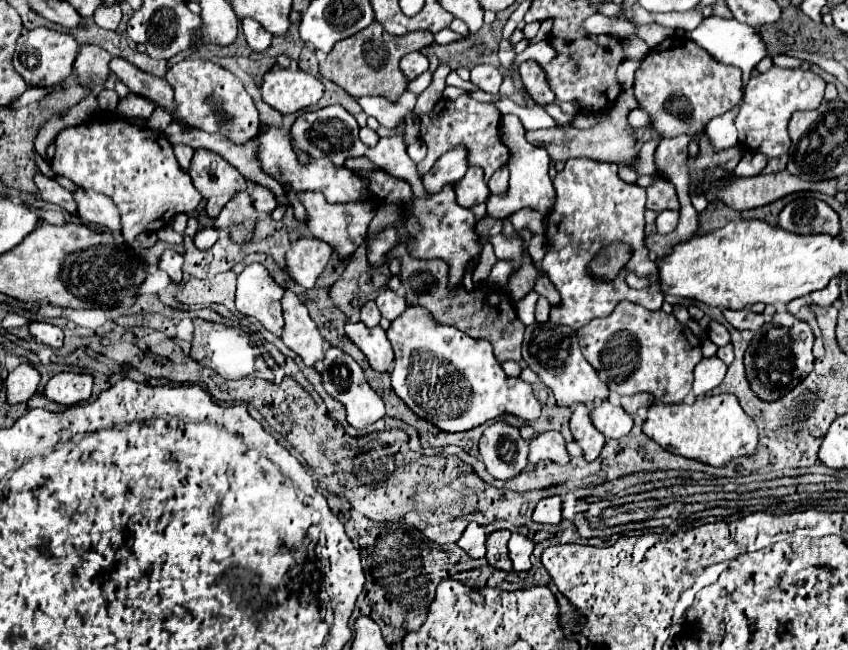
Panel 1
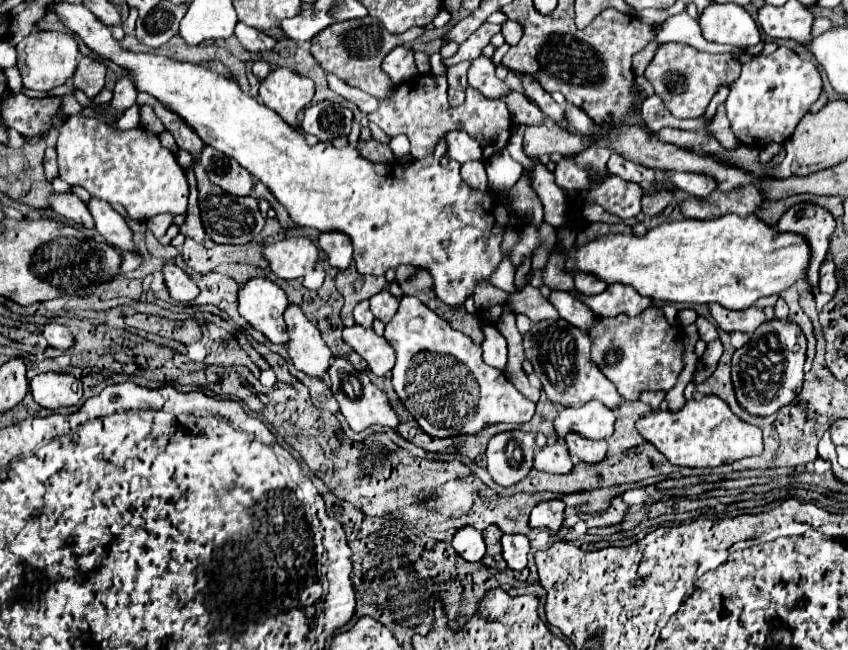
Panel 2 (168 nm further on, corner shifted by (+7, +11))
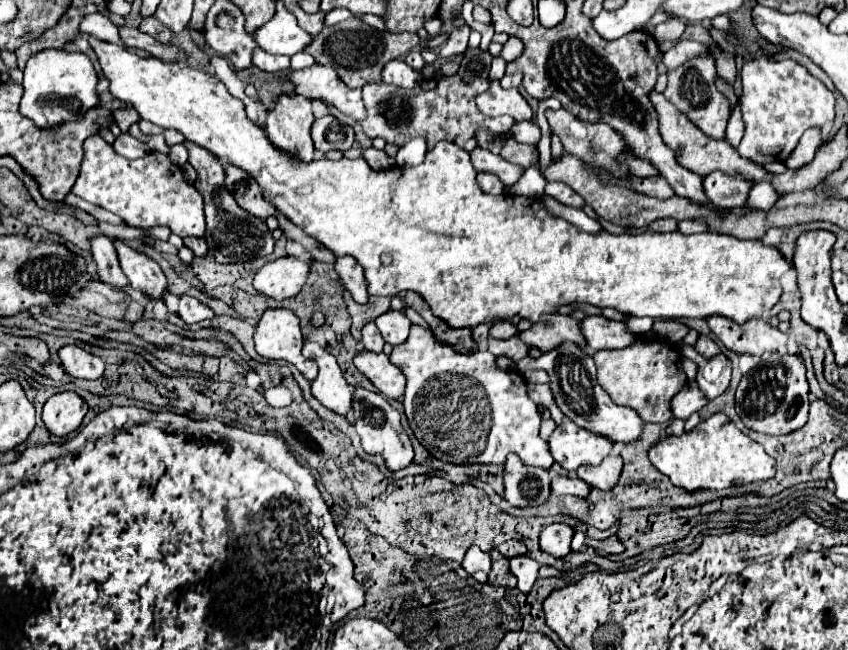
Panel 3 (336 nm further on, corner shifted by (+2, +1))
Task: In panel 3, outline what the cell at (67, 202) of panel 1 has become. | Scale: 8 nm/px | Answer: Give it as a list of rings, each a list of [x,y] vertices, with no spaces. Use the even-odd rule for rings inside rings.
[[[107,236],[91,238],[91,254],[93,254],[93,260],[97,262],[101,282],[107,282],[115,288],[123,288],[127,284],[127,276],[119,266],[115,246]]]

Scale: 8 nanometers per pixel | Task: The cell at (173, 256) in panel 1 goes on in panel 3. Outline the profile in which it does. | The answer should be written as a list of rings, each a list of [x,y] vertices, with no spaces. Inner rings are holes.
[[[181,294],[179,296],[179,316],[187,324],[193,324],[193,322],[199,322],[199,320],[213,318],[215,312],[207,304],[201,304],[197,298],[193,298],[189,294]]]

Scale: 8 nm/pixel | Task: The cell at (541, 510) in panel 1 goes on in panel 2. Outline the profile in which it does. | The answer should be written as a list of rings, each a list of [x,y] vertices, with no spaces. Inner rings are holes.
[[[562,500],[540,502],[538,506],[532,508],[530,528],[548,528],[552,532],[558,532],[564,520],[564,508],[566,504]]]

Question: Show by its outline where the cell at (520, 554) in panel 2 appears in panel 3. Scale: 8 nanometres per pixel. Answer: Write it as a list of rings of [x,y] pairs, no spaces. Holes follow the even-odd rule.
[[[517,554],[515,558],[511,558],[511,572],[517,576],[517,580],[519,580],[517,588],[519,588],[521,592],[527,594],[527,592],[531,590],[533,582],[537,580],[539,568],[541,568],[541,564],[535,562],[533,558],[527,558],[525,554],[523,554],[523,556]]]

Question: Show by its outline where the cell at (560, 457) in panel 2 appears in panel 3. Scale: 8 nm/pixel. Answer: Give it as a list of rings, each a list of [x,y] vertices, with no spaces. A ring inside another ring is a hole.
[[[555,476],[551,480],[551,492],[559,496],[577,496],[577,498],[587,498],[589,486],[579,478],[579,476]]]

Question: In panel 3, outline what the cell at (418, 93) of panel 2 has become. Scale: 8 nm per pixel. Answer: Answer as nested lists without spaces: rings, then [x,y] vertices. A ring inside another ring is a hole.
[[[447,76],[441,80],[429,78],[423,80],[419,86],[413,90],[403,90],[391,84],[367,84],[363,88],[363,102],[367,106],[367,118],[361,122],[365,134],[369,138],[381,136],[385,142],[391,144],[405,144],[411,138],[425,138],[427,140],[427,150],[435,146],[439,140],[447,140],[457,144],[463,150],[473,150],[477,148],[477,130],[481,126],[489,128],[493,134],[507,134],[511,126],[515,124],[513,118],[507,116],[497,116],[497,118],[487,118],[481,114],[475,106],[475,96],[477,96],[477,82],[489,82],[489,80],[475,80],[471,84],[463,84],[459,76]],[[387,106],[393,108],[393,118],[387,116]]]

